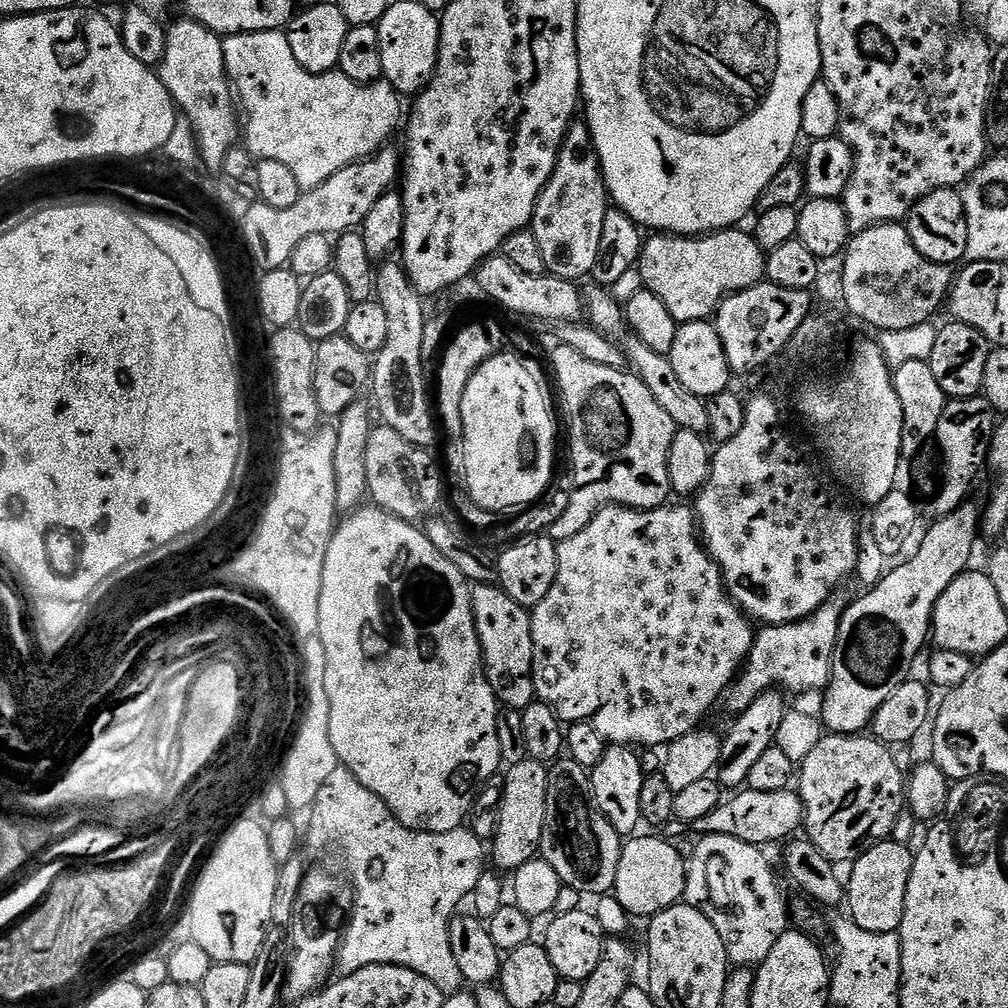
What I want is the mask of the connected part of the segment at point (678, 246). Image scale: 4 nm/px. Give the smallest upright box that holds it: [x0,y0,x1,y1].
[638,227,768,325]

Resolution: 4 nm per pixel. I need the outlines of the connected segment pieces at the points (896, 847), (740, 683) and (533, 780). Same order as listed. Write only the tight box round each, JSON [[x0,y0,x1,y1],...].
[[846,838,913,934],[726,594,846,714],[490,758,548,870]]

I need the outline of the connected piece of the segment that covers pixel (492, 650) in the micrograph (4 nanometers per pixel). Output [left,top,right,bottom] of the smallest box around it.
[472,583,537,710]

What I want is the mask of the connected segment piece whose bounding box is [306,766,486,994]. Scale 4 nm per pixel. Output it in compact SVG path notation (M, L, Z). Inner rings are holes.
M337 766L334 774L326 778L318 798L312 804L306 824L306 844L314 851L337 848L344 855L344 864L352 875L350 887L354 893L352 910L340 937L340 950L336 953L336 968L349 976L366 966L393 964L414 970L422 978L430 978L434 986L445 994L461 991L466 981L454 954L450 950L450 922L457 915L460 903L471 897L478 882L486 874L486 844L472 832L471 827L461 826L445 832L419 832L407 828L354 774L349 768Z

